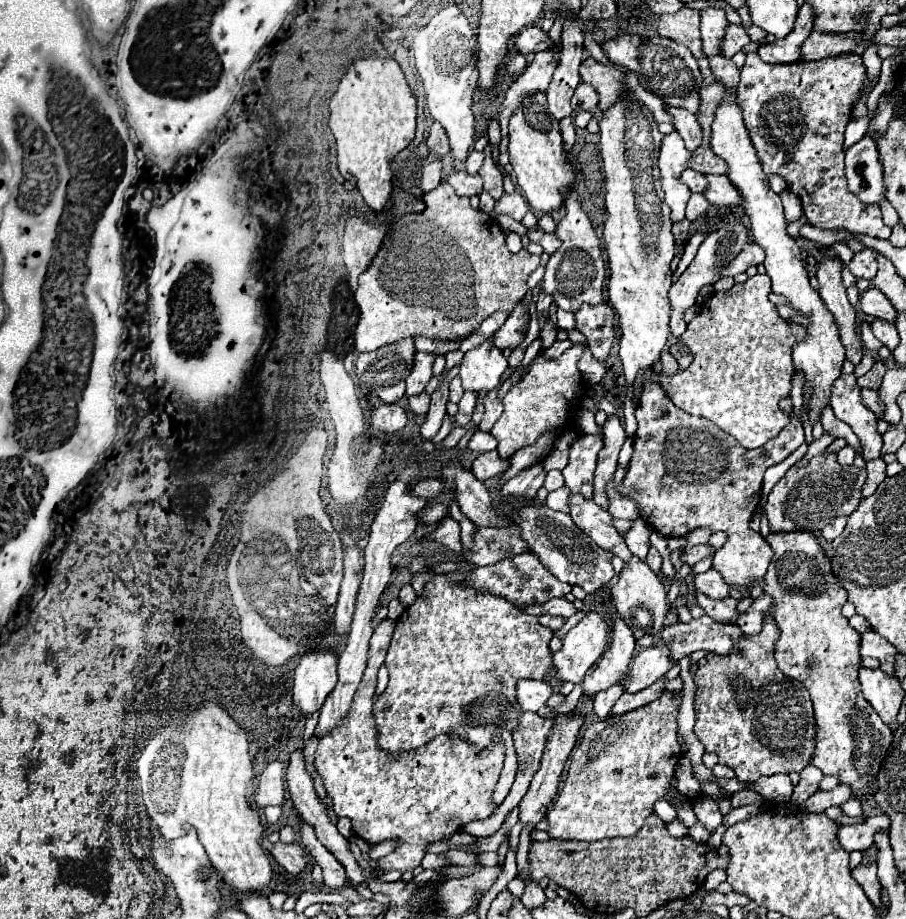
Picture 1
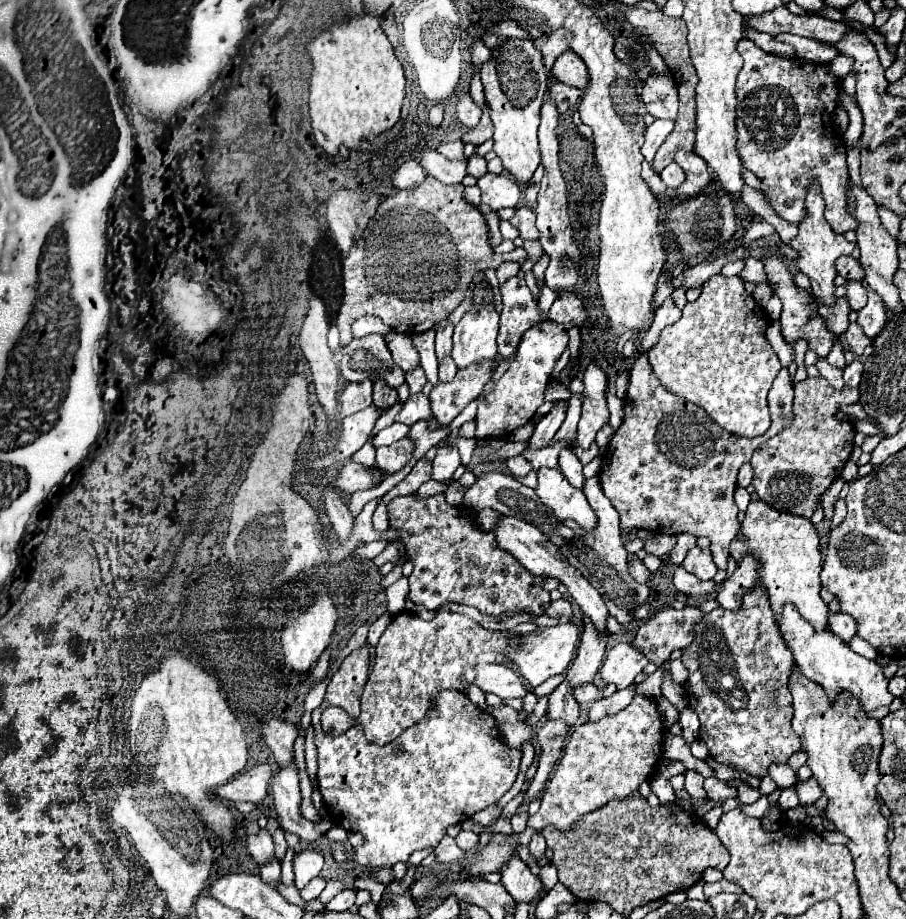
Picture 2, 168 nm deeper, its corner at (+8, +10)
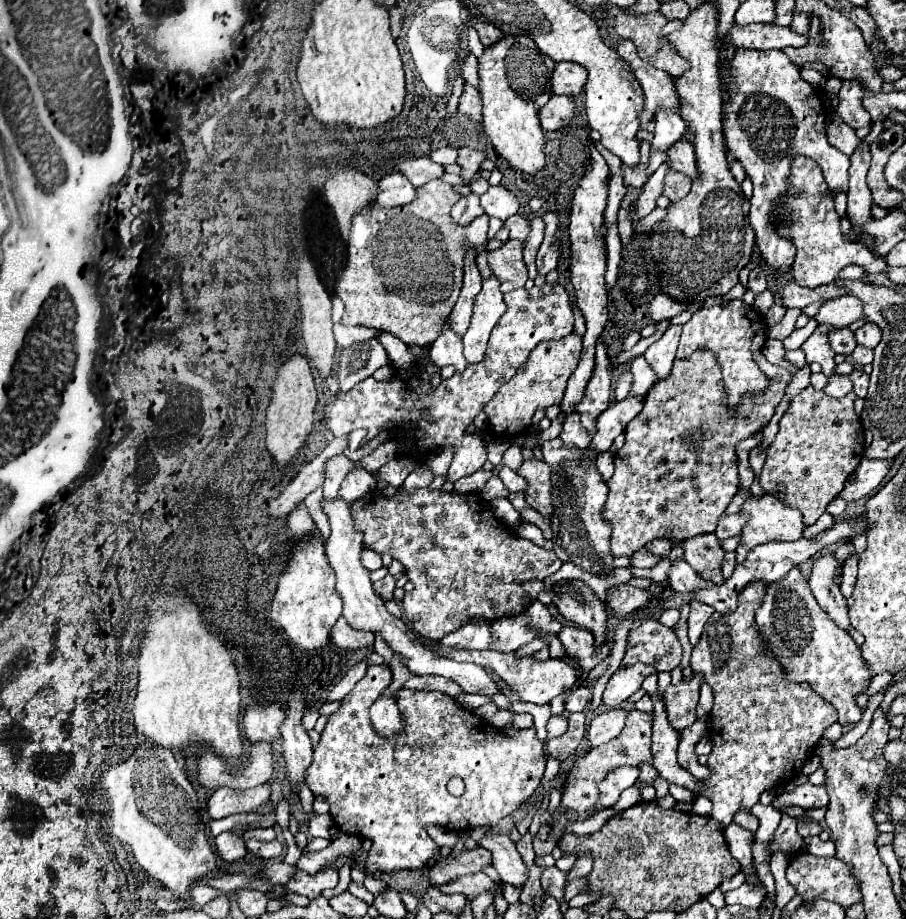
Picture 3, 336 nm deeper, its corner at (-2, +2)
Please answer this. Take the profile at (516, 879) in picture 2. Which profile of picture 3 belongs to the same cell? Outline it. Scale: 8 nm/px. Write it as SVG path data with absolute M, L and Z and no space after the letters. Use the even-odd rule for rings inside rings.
M484 836L480 840L480 846L492 852L494 868L504 884L510 884L514 888L522 888L526 884L528 868L508 836Z

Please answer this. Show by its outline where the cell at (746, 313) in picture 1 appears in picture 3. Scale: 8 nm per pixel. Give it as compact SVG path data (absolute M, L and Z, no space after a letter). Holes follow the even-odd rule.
M726 300L724 304L716 304L712 308L700 308L692 314L692 318L682 328L680 346L676 352L678 360L690 358L696 350L710 350L722 368L722 384L726 390L726 410L732 416L742 414L740 406L744 398L762 396L768 390L770 378L758 368L754 360L754 352L762 350L768 338L766 318L754 310L754 306L744 300Z

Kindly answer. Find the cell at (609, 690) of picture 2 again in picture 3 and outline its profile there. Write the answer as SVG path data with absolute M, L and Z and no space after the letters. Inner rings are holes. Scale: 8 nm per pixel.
M578 688L568 694L566 698L566 710L568 712L584 712L592 700L592 690L590 688Z

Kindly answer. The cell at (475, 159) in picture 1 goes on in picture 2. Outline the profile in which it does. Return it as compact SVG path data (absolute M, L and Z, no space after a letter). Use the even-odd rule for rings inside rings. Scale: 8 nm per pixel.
M460 140L438 144L436 150L438 150L440 154L444 154L446 158L450 158L450 160L462 160L462 156L464 156L464 144L462 144Z

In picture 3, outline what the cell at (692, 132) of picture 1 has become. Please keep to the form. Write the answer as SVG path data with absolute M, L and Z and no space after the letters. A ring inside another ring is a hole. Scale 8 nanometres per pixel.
M622 40L622 44L616 48L618 54L632 66L638 82L642 84L646 104L644 108L654 116L656 110L680 110L680 96L676 92L674 78L670 74L664 74L662 70L654 68L650 62L642 60L636 54L636 46L632 40Z

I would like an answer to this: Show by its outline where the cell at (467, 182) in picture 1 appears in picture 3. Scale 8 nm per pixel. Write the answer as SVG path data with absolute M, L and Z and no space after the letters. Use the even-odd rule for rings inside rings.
M412 158L396 166L398 172L402 172L414 186L424 186L432 178L442 178L444 166L432 162L430 158Z

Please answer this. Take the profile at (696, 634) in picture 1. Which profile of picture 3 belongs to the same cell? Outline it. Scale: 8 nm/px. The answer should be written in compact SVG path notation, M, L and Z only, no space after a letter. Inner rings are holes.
M644 620L630 632L624 664L652 664L658 672L670 672L682 660L682 646L672 628L660 620Z

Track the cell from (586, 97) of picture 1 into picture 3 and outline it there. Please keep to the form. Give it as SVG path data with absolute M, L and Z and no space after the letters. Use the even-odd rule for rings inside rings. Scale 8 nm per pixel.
M552 96L540 110L540 122L544 130L560 130L576 116L576 102L568 96Z

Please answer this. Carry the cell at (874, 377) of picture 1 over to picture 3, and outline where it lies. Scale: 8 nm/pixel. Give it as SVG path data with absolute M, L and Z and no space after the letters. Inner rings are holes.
M854 370L850 376L848 376L854 384L854 392L858 398L864 398L866 396L866 390L868 390L868 374L864 370Z

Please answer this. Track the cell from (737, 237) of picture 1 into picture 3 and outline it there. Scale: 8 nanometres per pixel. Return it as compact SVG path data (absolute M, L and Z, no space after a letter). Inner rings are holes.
M670 326L660 340L656 340L646 352L644 358L652 366L652 370L658 374L658 378L666 378L670 374L678 340L680 340L680 330L682 326Z

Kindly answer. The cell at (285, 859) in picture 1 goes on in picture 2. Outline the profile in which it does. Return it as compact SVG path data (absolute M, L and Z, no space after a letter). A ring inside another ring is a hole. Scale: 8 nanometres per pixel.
M260 830L256 836L246 836L246 848L258 864L274 860L274 844L268 830Z

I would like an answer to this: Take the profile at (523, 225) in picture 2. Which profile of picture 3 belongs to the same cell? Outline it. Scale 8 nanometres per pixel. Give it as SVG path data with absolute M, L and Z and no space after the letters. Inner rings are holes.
M514 214L512 218L508 218L504 222L506 228L510 228L510 238L516 238L520 242L526 242L528 240L528 234L530 234L530 220L522 214Z

